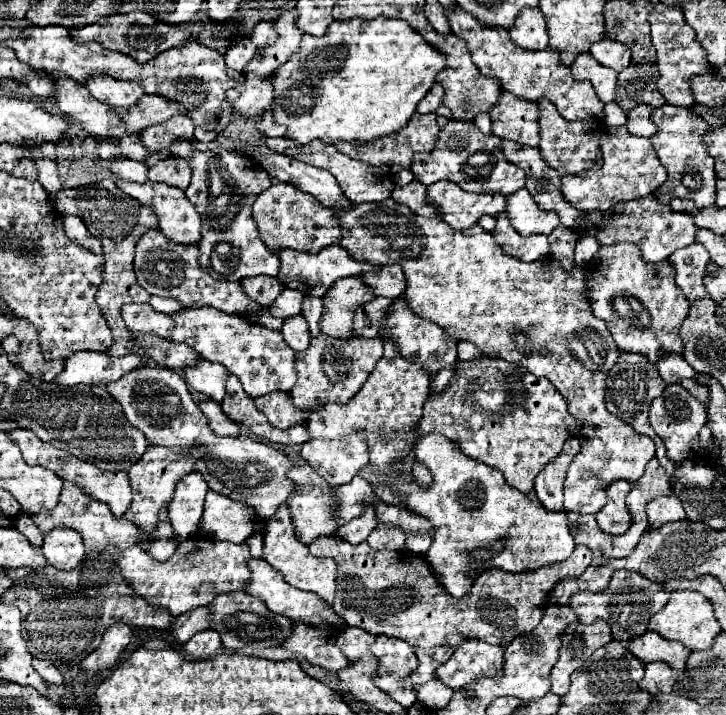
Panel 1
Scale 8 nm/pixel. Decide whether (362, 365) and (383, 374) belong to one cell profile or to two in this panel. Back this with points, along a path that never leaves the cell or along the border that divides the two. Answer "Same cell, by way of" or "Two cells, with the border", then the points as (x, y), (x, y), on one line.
Two cells, with the border (318, 406), (330, 403), (348, 404), (359, 393), (367, 378), (375, 370), (379, 360), (383, 358), (384, 342)

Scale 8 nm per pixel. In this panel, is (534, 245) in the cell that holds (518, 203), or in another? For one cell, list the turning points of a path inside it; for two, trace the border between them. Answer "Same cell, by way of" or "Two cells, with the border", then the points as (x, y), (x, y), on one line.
Two cells, with the border (504, 212), (511, 221), (511, 226), (521, 236), (548, 236)

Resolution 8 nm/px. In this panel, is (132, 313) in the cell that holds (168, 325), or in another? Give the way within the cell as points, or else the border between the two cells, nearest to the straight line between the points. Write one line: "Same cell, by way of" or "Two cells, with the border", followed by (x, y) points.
Same cell, by way of (133, 323)

